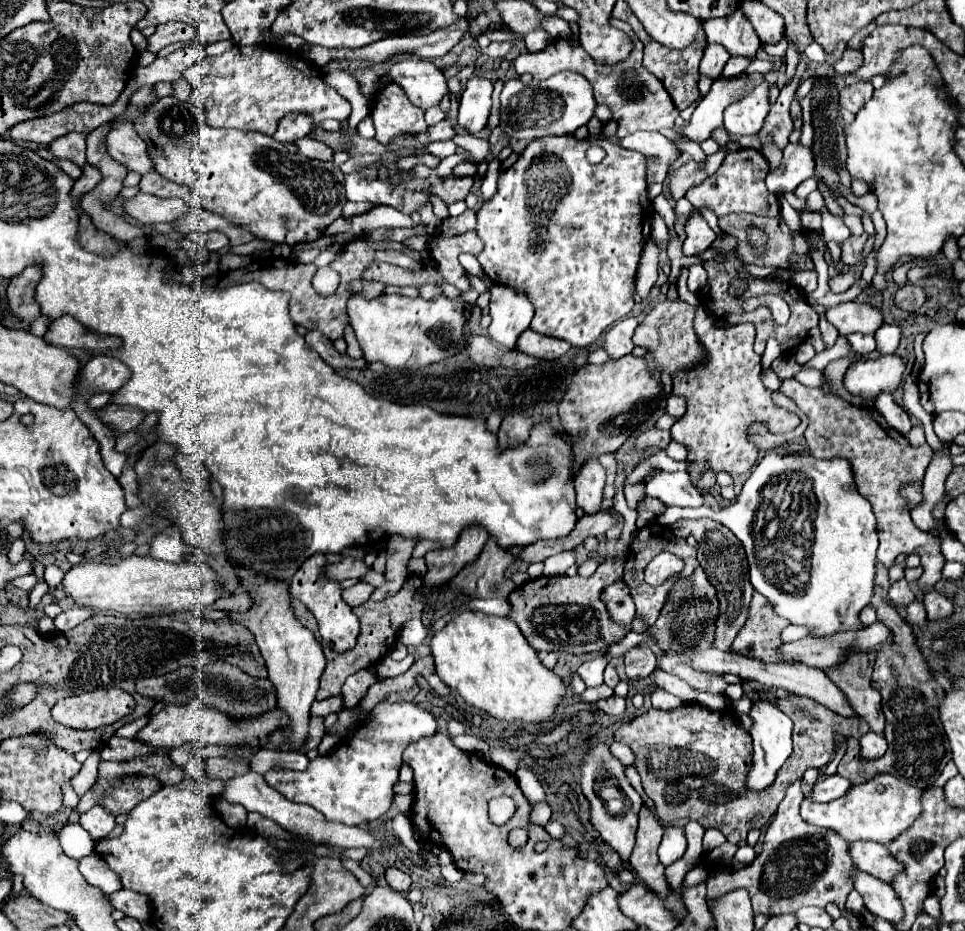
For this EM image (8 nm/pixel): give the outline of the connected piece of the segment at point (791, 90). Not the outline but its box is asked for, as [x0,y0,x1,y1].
[759,60,806,150]

